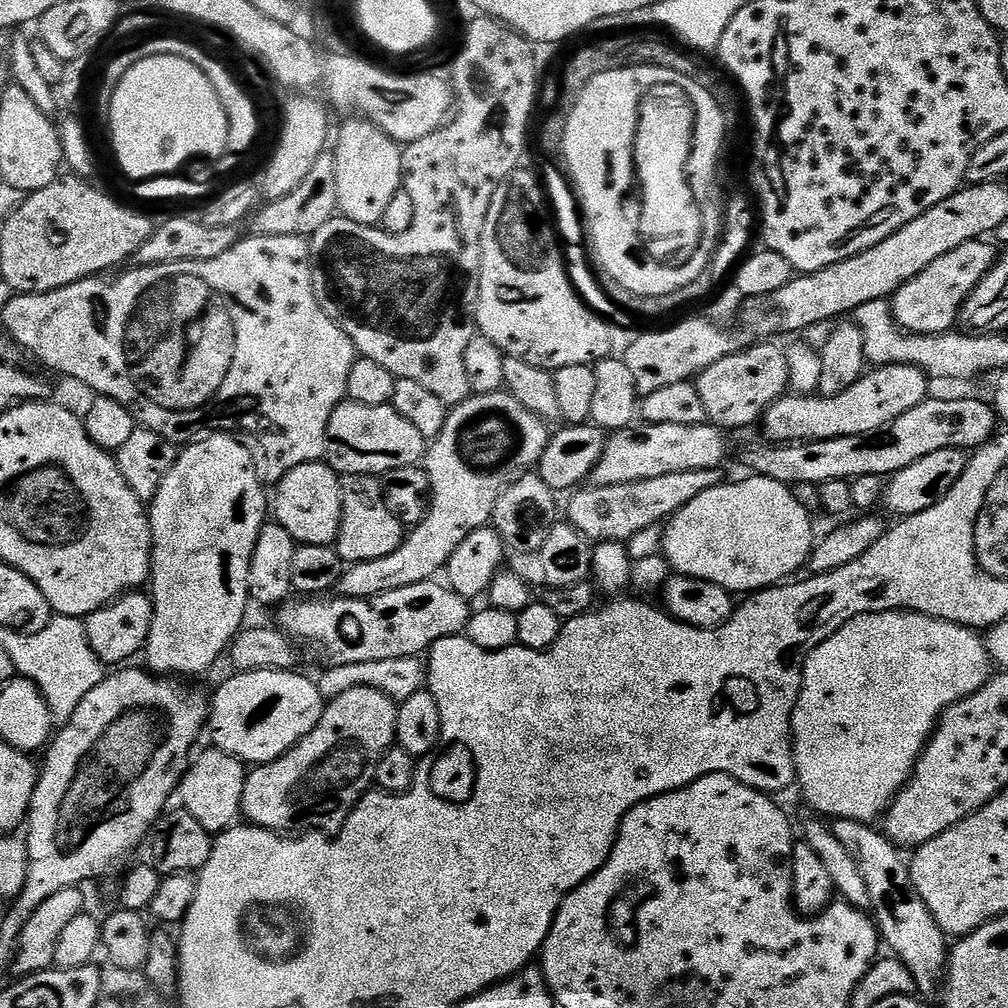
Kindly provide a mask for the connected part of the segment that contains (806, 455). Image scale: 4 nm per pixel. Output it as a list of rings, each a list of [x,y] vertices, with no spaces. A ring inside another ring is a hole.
[[[982,398],[956,402],[927,399],[914,406],[914,410],[906,410],[902,418],[894,418],[894,422],[882,426],[882,430],[799,444],[764,442],[761,448],[746,453],[744,460],[752,467],[751,471],[755,475],[789,486],[819,486],[835,480],[851,482],[866,474],[891,478],[906,470],[906,466],[914,466],[918,458],[926,458],[926,454],[934,454],[938,450],[983,448],[997,435],[996,424],[998,425],[998,417],[995,407]]]

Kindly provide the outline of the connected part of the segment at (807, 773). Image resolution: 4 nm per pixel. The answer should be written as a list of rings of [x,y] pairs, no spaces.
[[[901,610],[898,612],[871,612],[865,616],[854,618],[842,626],[822,646],[818,646],[804,659],[804,677],[800,687],[800,697],[794,706],[792,715],[792,756],[796,760],[796,778],[798,788],[804,791],[804,796],[817,808],[819,815],[824,818],[837,820],[863,820],[876,822],[887,812],[892,799],[898,795],[912,778],[916,770],[916,764],[920,756],[928,746],[936,725],[940,722],[940,715],[945,708],[954,706],[959,700],[964,700],[970,694],[992,679],[994,665],[992,657],[988,655],[988,645],[980,640],[975,631],[964,627],[963,624],[955,624],[949,620],[939,620],[933,616],[923,616],[920,612]]]

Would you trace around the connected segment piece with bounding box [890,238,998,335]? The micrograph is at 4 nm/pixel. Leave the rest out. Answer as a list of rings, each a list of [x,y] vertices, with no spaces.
[[[987,239],[967,240],[962,246],[950,250],[950,254],[942,254],[942,258],[934,258],[922,274],[910,278],[890,298],[892,316],[899,329],[914,335],[942,335],[950,326],[957,323],[960,307],[982,282],[982,278],[995,266],[998,252]]]

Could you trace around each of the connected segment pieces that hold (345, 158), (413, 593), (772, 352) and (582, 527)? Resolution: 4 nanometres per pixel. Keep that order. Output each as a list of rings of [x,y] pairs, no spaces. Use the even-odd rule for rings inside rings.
[[[348,118],[336,140],[336,173],[338,174],[338,212],[355,224],[376,226],[386,214],[386,205],[402,190],[404,171],[401,145],[391,140],[377,124],[363,118]]]
[[[435,579],[423,580],[414,586],[402,586],[398,590],[390,590],[386,594],[378,594],[377,596],[371,596],[370,598],[346,598],[341,595],[337,595],[335,597],[336,600],[328,600],[332,598],[296,598],[300,600],[293,599],[291,602],[285,602],[279,605],[278,612],[280,612],[280,621],[278,621],[278,627],[280,631],[288,633],[293,640],[299,642],[301,645],[309,644],[309,646],[325,660],[325,665],[328,666],[350,666],[350,662],[374,662],[375,660],[381,660],[382,658],[419,657],[421,654],[427,653],[434,642],[438,642],[447,636],[459,636],[468,626],[468,618],[470,615],[469,601],[465,600],[464,597],[459,596],[453,588],[449,588],[447,583],[436,583],[437,581]]]
[[[756,344],[722,358],[722,362],[714,362],[714,366],[701,372],[694,383],[706,405],[709,421],[721,430],[729,430],[748,428],[755,420],[757,423],[769,404],[789,391],[790,378],[791,368],[787,364],[785,349],[776,344]]]
[[[723,467],[710,470],[682,470],[682,474],[666,474],[663,478],[646,478],[642,482],[626,482],[618,486],[584,486],[571,493],[572,501],[568,504],[566,520],[567,523],[573,524],[590,542],[606,540],[629,542],[640,531],[657,527],[675,516],[678,510],[682,510],[682,506],[694,502],[694,498],[698,498],[698,494],[706,494],[706,490],[725,483],[724,471]]]

